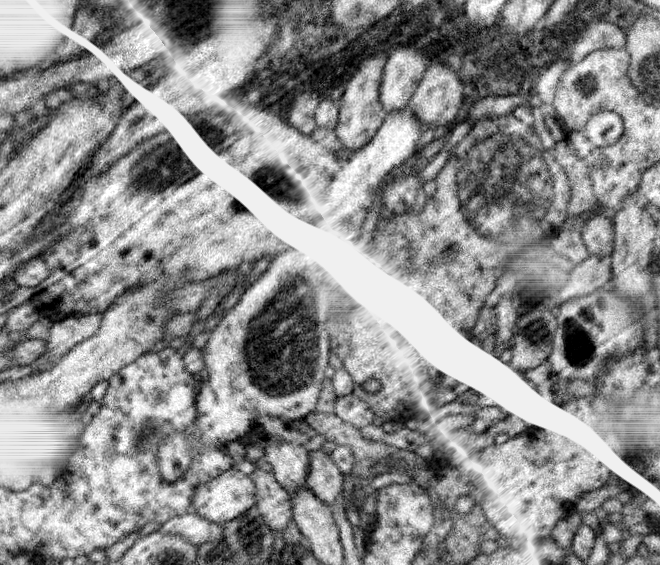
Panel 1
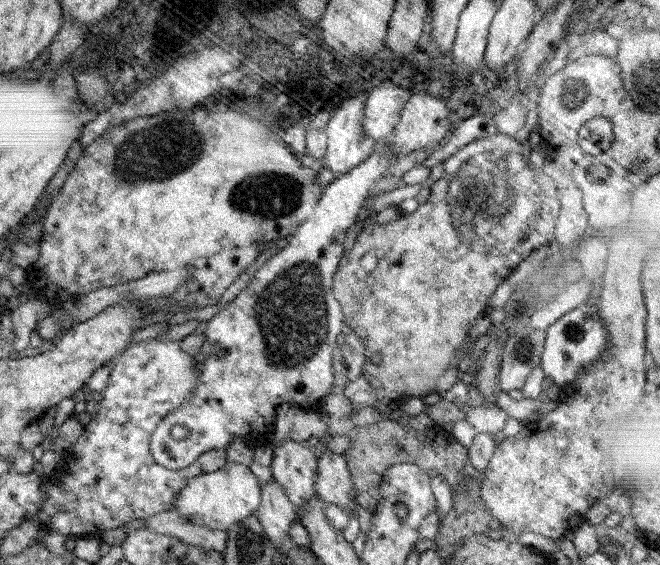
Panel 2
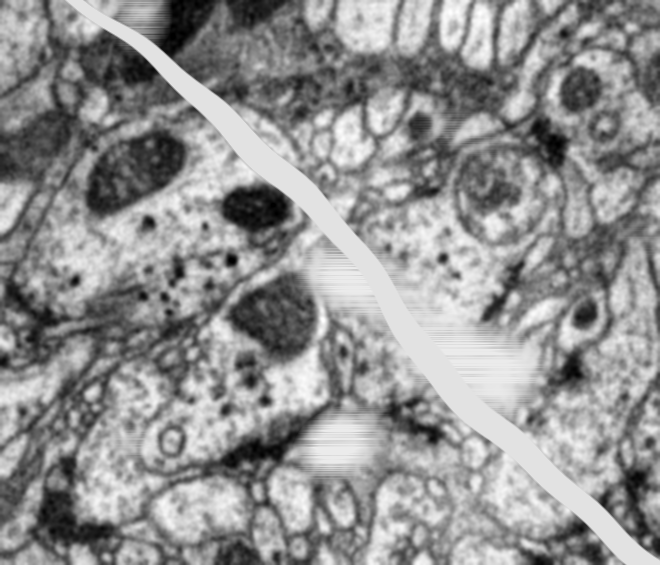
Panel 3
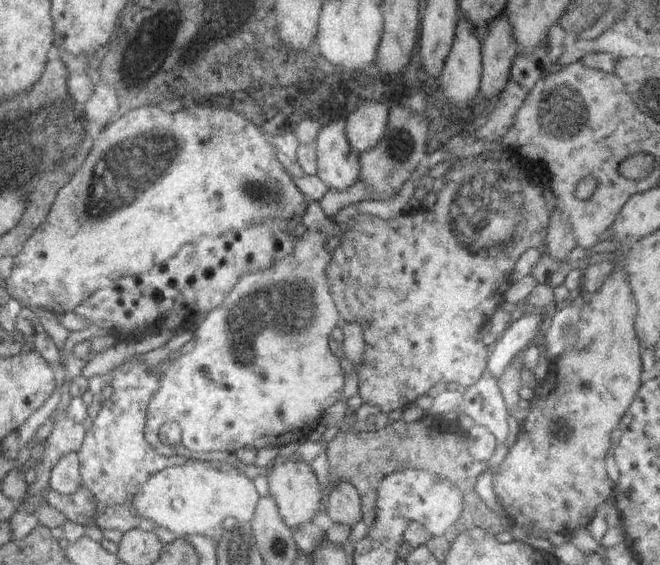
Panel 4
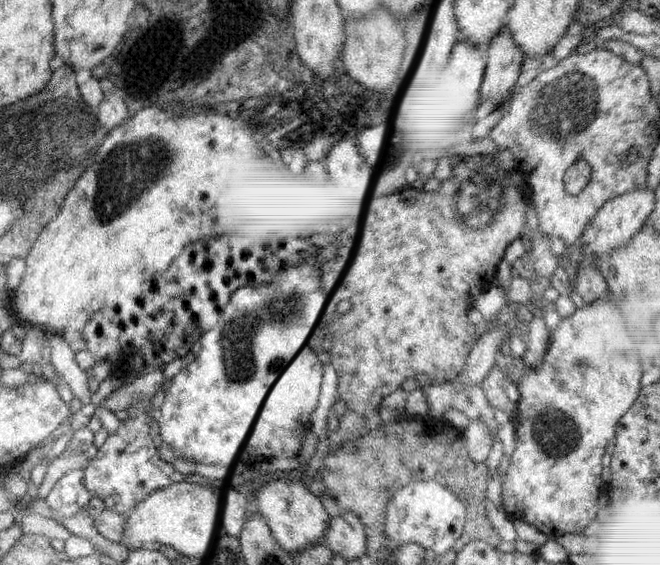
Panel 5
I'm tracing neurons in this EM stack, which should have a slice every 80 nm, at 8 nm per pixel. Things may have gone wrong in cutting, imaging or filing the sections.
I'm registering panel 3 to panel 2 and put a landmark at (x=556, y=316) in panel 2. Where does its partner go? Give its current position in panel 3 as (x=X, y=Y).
(x=570, y=303)

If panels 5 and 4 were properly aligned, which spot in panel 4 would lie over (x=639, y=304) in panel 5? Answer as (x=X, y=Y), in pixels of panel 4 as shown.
(x=647, y=297)

